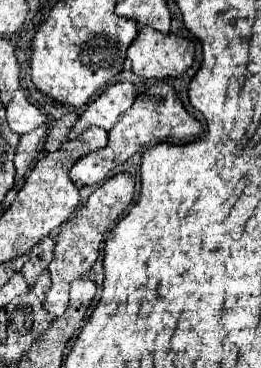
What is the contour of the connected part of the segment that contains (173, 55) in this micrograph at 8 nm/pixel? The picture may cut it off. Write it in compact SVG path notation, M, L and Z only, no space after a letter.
M141 27L127 57L133 63L133 73L141 77L179 77L193 65L195 47L185 37L173 33L161 35L151 27Z

